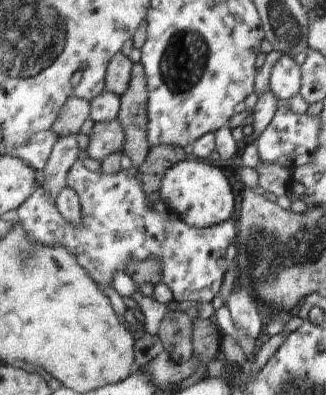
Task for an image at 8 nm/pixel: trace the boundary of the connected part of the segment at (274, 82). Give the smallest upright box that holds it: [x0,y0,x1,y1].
[269,54,301,103]

